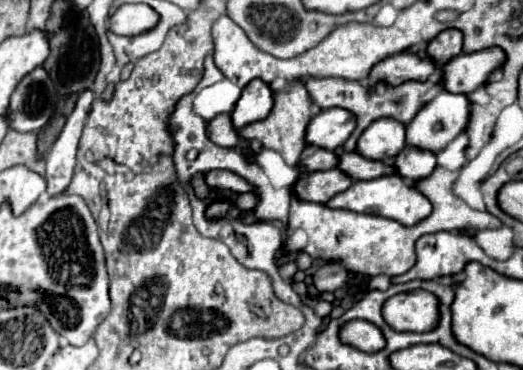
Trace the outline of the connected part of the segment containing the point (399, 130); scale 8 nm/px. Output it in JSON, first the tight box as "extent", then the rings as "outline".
{"extent":[357,118,405,162],"outline":[[[379,118],[359,138],[357,150],[371,160],[389,162],[405,148],[405,124],[395,118]]]}

